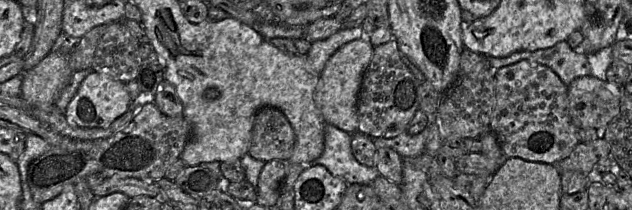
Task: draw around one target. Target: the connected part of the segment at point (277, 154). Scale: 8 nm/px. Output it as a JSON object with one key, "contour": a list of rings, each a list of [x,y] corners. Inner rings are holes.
{"contour":[[[266,106],[255,115],[248,153],[264,162],[287,162],[293,153],[295,141],[295,133],[285,115],[277,108]]]}

